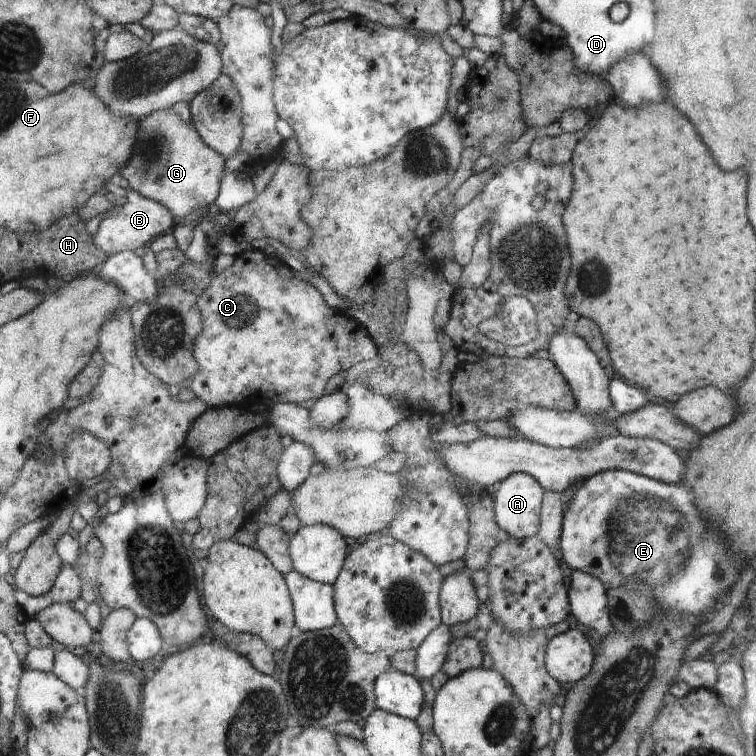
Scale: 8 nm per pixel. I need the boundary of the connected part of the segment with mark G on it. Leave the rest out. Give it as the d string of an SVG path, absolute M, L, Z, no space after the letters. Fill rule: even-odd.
M175 111L154 113L140 122L138 136L131 158L118 171L128 180L128 188L162 203L181 221L190 212L214 206L226 158L209 147L191 120L186 121ZM146 150L150 150L148 158Z

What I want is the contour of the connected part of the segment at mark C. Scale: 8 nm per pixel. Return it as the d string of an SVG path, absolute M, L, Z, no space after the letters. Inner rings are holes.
M260 250L241 252L235 261L214 275L211 284L197 300L203 329L195 339L193 354L201 368L192 378L192 392L208 407L255 408L266 403L308 402L310 398L323 396L326 382L332 374L348 370L362 360L370 360L376 354L364 327L353 318L332 310L312 283L296 278L296 272L278 256L266 255Z

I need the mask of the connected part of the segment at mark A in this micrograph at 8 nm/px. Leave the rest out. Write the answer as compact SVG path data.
M514 473L498 484L498 491L493 501L496 522L502 530L518 540L536 536L540 522L540 504L545 492L540 488L541 483L526 473Z

